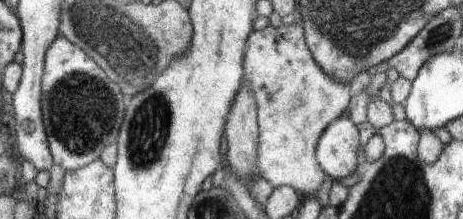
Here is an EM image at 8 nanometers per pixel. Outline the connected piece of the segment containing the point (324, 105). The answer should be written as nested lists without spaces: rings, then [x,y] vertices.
[[[299,19],[289,26],[274,28],[268,25],[249,34],[243,58],[243,78],[253,92],[257,104],[259,143],[257,146],[257,176],[269,182],[272,188],[292,187],[302,198],[316,198],[326,173],[320,168],[315,152],[322,133],[341,117],[353,97],[350,83],[330,78],[318,66],[305,41],[305,32]]]

